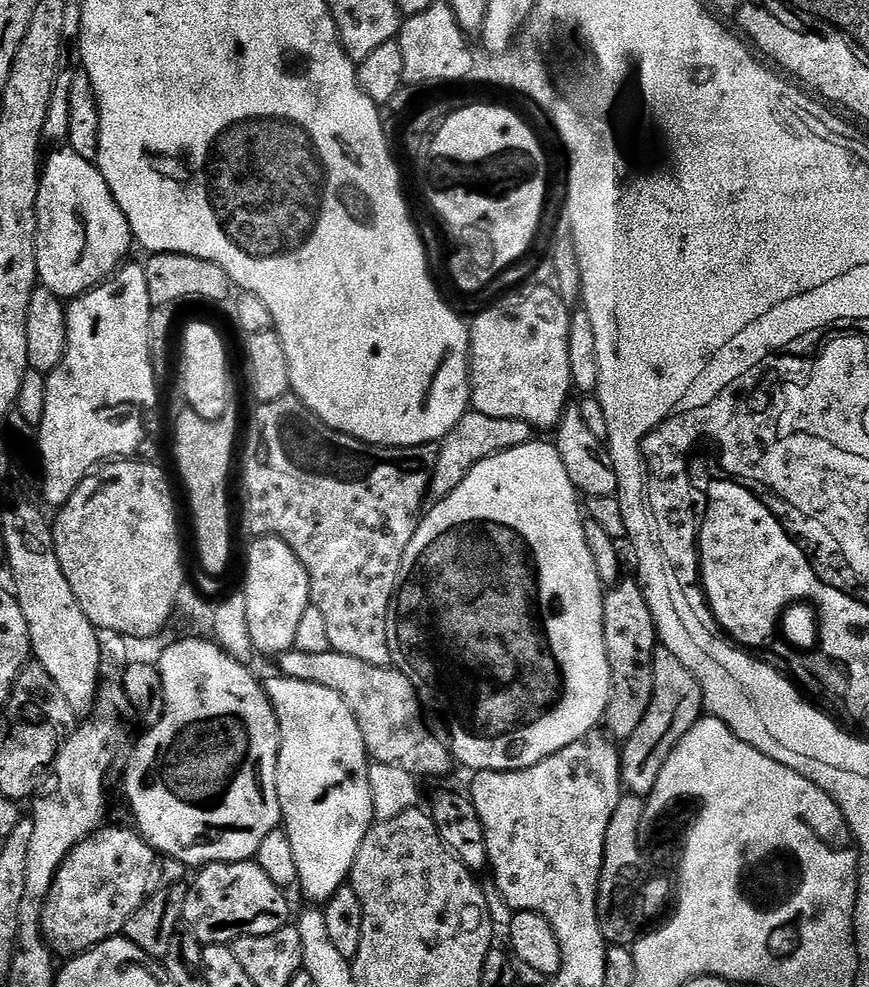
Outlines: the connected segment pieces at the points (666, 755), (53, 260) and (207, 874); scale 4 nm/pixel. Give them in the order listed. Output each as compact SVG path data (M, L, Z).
M657 646L653 650L653 696L649 708L638 728L620 748L620 779L631 795L645 798L652 795L658 774L662 774L662 766L666 766L676 743L699 722L703 712L704 695L694 674L690 674L670 650Z
M60 146L52 157L45 159L40 173L40 189L36 203L36 275L39 283L61 298L75 298L104 283L117 268L125 263L127 254L134 248L134 237L126 214L114 202L106 178L102 178L95 163L82 154L74 154L67 146Z
M237 862L235 864L210 864L199 869L200 872L196 876L196 881L191 881L188 889L188 897L186 898L186 910L184 911L183 923L186 925L187 931L195 934L200 939L201 944L207 946L209 944L226 944L231 945L233 940L242 938L243 936L257 936L258 934L274 934L274 930L282 930L289 927L290 921L293 919L292 908L288 905L289 893L285 889L279 888L274 882L270 882L270 877L266 875L266 870L259 868L255 862Z

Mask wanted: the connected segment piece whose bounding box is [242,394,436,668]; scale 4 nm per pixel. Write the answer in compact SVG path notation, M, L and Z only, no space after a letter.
M294 394L274 398L274 402L256 404L254 410L256 413L253 414L252 421L248 424L248 441L245 444L243 441L242 444L242 452L244 448L245 530L253 532L251 535L256 538L261 536L282 538L282 542L286 542L286 546L290 546L290 550L298 558L298 562L302 562L302 566L310 578L311 607L318 609L322 613L322 619L326 621L331 651L338 654L350 654L350 658L370 662L370 666L389 667L394 660L394 636L390 631L390 617L394 612L396 590L400 582L402 554L406 554L406 546L410 546L410 538L414 538L416 533L418 517L425 507L424 499L429 499L430 496L431 468L436 464L436 448L432 444L419 444L417 448L381 448L375 444L363 444L358 438L326 426Z

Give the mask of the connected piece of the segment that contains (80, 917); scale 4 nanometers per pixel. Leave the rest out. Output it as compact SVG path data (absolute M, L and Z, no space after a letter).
M108 827L97 828L82 842L78 842L78 846L70 850L70 854L66 854L54 878L50 894L46 898L40 925L48 947L57 957L81 956L83 952L89 952L94 946L101 944L103 940L111 940L113 936L121 935L128 919L143 906L155 889L161 887L162 879L160 880L160 864L156 861L158 859L156 849L151 848L139 831L131 827L130 829Z

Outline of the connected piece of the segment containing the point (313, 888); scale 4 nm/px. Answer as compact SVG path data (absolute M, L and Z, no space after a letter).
M273 674L266 680L266 691L268 699L272 702L272 709L276 711L276 717L280 723L280 753L278 754L278 798L280 799L280 814L282 817L282 827L286 835L290 838L290 846L294 850L294 862L298 866L298 878L296 884L304 891L304 896L316 906L323 906L325 902L351 877L354 858L358 854L358 846L362 846L362 838L366 838L369 828L374 823L372 809L370 778L368 770L370 757L364 748L364 739L358 730L358 722L346 706L346 702L334 690L326 690L326 686L318 686L314 682L302 682L301 680L291 680L288 676Z

